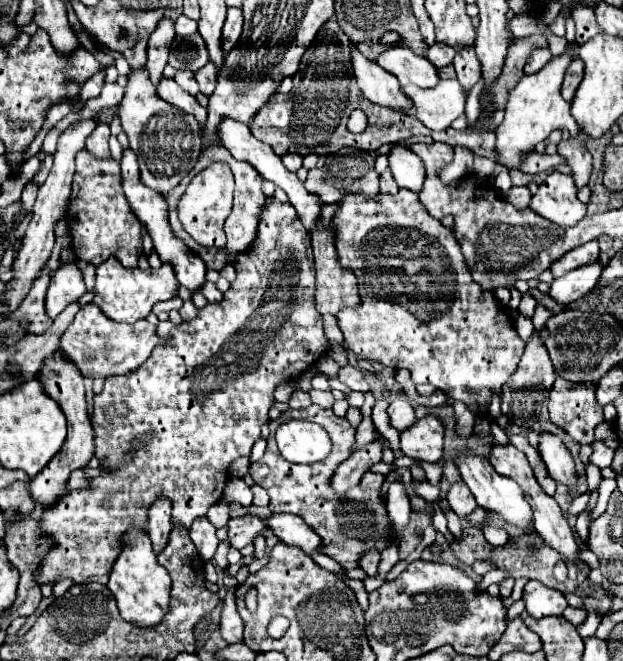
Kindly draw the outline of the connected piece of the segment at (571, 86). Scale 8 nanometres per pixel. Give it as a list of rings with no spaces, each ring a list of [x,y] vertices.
[[[574,58],[566,70],[566,76],[564,76],[564,82],[562,82],[562,96],[566,102],[572,102],[574,94],[576,94],[576,88],[580,86],[580,78],[584,76],[584,66],[582,66],[582,60],[580,58]]]

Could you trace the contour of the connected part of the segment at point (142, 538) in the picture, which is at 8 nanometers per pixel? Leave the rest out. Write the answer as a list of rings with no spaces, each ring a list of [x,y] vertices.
[[[128,534],[124,538],[126,546],[120,552],[114,568],[110,572],[108,590],[112,592],[114,600],[118,602],[120,616],[138,626],[138,628],[154,628],[164,622],[170,604],[170,578],[168,572],[158,564],[156,556],[152,554],[152,542],[148,542],[148,534]]]

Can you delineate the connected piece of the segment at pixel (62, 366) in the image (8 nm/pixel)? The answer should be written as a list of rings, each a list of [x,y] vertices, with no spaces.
[[[58,352],[50,356],[48,362],[44,362],[38,380],[48,388],[48,394],[60,404],[60,408],[68,418],[68,442],[64,442],[64,450],[60,450],[60,454],[56,454],[56,458],[52,458],[52,462],[36,478],[30,480],[30,496],[46,510],[52,508],[62,496],[66,496],[66,482],[70,478],[70,472],[78,468],[86,468],[90,458],[94,456],[96,446],[94,446],[94,432],[88,418],[86,400],[84,400],[84,378],[76,370],[76,366],[72,366],[72,362],[64,362],[64,358],[60,358]]]

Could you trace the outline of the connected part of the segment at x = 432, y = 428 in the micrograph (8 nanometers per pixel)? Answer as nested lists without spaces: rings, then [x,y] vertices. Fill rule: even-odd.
[[[426,416],[400,434],[400,450],[414,460],[438,462],[442,458],[442,442],[444,428],[436,416]]]

